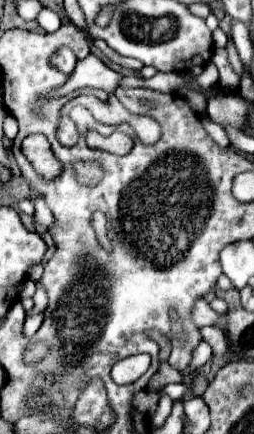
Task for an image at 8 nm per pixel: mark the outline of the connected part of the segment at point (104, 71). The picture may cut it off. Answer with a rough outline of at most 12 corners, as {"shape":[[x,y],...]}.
{"shape":[[96,55],[78,61],[62,87],[46,97],[62,97],[82,87],[98,87],[114,101],[122,75]]}

